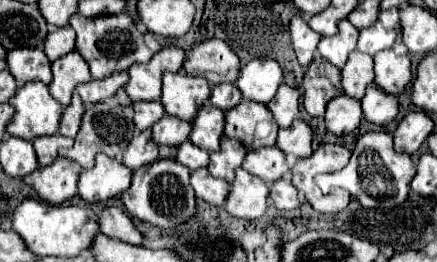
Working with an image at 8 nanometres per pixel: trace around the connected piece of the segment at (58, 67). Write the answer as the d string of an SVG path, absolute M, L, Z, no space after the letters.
M77 51L67 53L67 57L61 57L59 61L53 61L53 81L49 85L49 93L63 105L67 107L71 103L71 95L79 83L91 81L89 65Z

